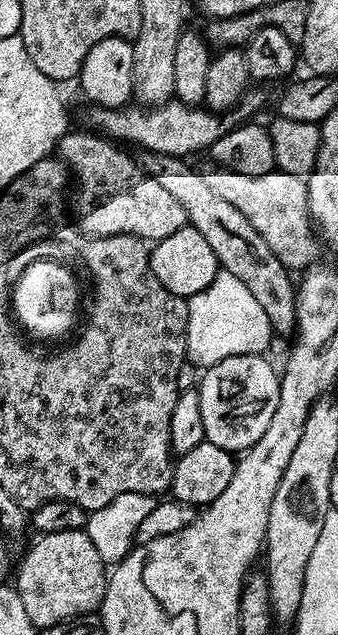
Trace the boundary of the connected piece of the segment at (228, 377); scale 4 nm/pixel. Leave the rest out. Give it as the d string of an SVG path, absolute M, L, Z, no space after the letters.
M261 354L231 356L208 367L199 385L205 441L230 452L244 452L263 436L279 404L278 371Z

